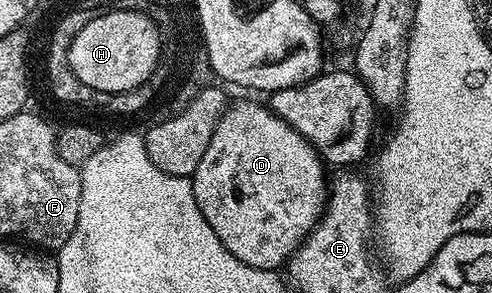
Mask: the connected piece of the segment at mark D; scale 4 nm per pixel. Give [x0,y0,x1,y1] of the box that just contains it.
[190,102,330,271]

